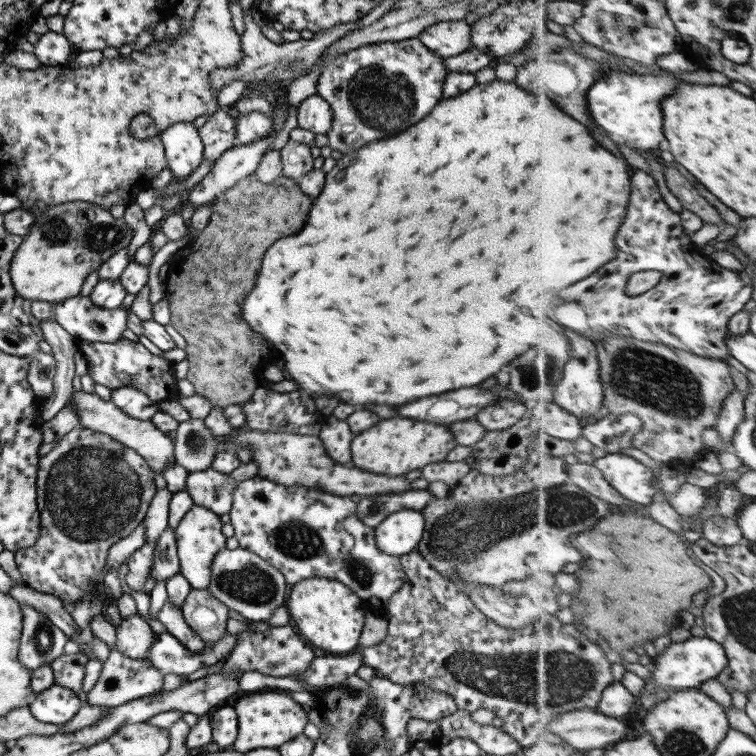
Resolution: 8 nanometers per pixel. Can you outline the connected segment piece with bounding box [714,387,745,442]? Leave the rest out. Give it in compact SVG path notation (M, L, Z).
M735 387L723 403L723 409L721 409L721 415L714 430L724 442L729 442L734 439L737 427L743 419L745 419L745 396L741 394L738 387Z

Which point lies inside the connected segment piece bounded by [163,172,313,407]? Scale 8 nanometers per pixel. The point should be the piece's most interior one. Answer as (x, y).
(206, 280)

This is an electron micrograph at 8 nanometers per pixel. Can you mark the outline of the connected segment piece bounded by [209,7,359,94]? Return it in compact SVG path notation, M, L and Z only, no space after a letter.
M251 7L248 10L243 11L242 20L244 23L244 31L239 36L239 43L241 43L241 51L243 51L243 58L241 62L235 67L231 68L215 68L213 72L209 72L209 87L215 91L215 94L219 92L224 84L230 83L234 79L240 79L242 82L248 83L252 80L279 80L279 78L297 78L297 72L303 74L305 70L311 68L311 64L317 63L317 58L323 53L323 50L327 48L335 40L346 36L351 32L353 28L357 28L358 20L353 22L345 22L345 24L337 24L329 30L319 31L314 33L313 36L308 39L298 39L293 42L283 42L280 45L269 41L259 31L259 26L253 22L251 16Z

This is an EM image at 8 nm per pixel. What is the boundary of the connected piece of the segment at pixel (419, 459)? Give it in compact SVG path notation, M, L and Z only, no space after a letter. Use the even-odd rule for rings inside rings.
M389 418L377 422L369 430L357 434L355 438L352 436L349 465L375 474L402 476L411 470L423 468L425 464L441 462L455 445L456 442L453 442L445 426L407 418Z

